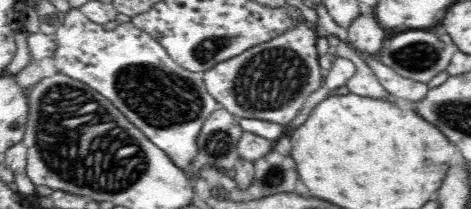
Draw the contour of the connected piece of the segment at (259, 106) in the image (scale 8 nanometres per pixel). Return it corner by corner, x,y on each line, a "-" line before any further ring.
306,21
298,22
276,38
205,70
205,87
230,114
286,125
302,110
306,98
325,84
326,73
318,61
316,40
315,28

